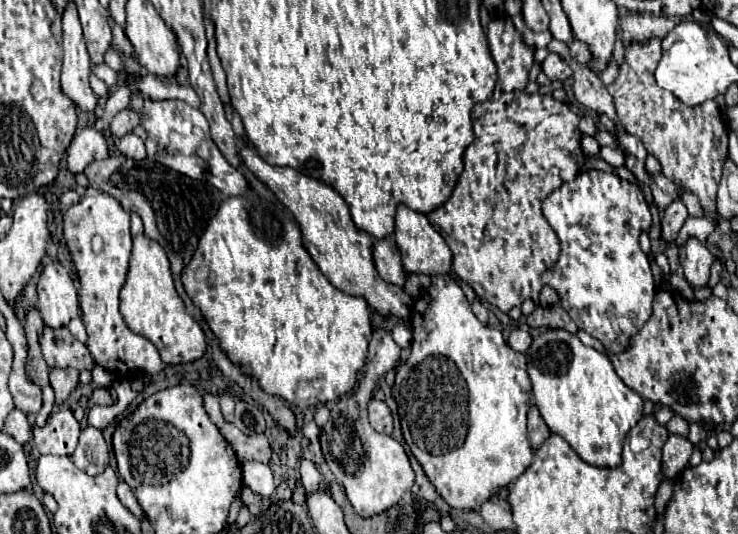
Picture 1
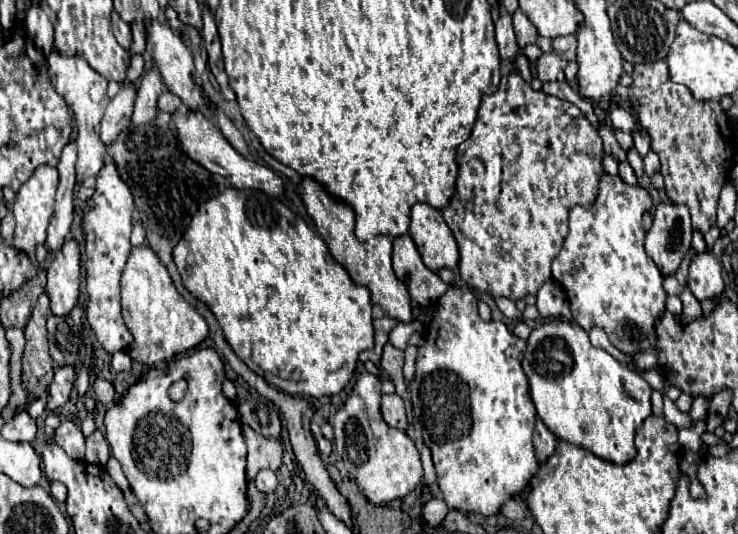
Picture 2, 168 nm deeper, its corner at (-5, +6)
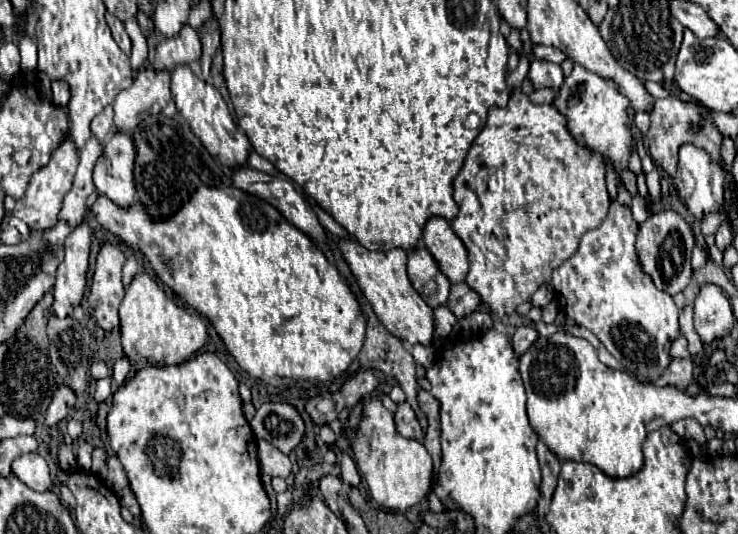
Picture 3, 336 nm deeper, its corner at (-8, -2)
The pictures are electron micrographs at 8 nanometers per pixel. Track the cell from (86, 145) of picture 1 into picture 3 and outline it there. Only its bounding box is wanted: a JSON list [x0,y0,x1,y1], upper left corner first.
[113,68,171,132]

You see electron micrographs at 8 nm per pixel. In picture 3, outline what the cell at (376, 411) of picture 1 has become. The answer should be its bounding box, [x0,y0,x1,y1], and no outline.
[395,402,423,442]

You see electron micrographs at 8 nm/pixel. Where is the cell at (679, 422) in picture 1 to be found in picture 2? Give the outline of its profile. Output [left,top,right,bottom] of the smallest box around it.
[690,398,710,422]

